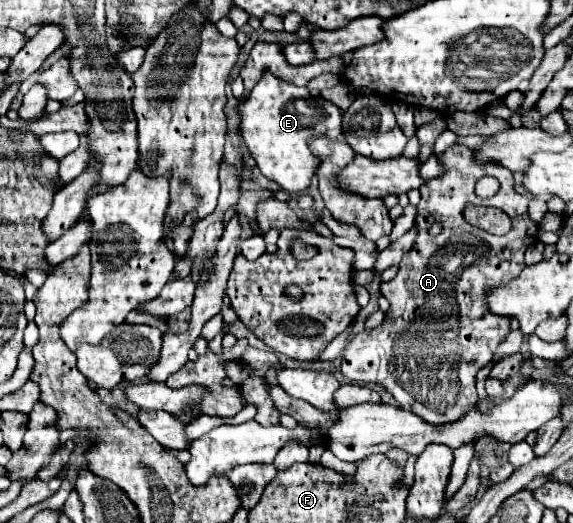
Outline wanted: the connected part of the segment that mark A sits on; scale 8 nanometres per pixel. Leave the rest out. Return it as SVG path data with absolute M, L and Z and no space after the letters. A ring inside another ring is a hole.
M454 143L452 147L448 147L440 155L440 161L446 167L444 175L430 179L428 185L420 189L422 199L418 203L418 217L416 217L416 227L418 227L416 245L404 255L404 261L400 261L398 275L392 281L382 283L380 287L382 295L390 301L390 311L386 313L386 321L380 327L354 335L342 353L342 367L340 367L344 377L348 377L350 381L358 381L358 383L372 381L372 383L384 385L394 395L394 399L398 401L402 409L438 427L462 419L470 409L476 407L476 401L478 401L476 373L492 361L494 351L510 333L510 319L488 313L486 291L496 285L516 279L526 267L524 251L528 247L528 239L530 239L530 245L536 243L538 239L538 225L530 221L528 217L528 197L516 193L514 177L510 169L502 167L500 163L480 165L472 149L460 143ZM486 175L492 175L500 181L500 191L490 199L482 199L474 193L476 181ZM468 203L494 205L502 209L510 219L514 219L512 229L506 235L496 237L492 233L486 233L478 227L464 223L462 211ZM434 223L442 225L442 233L438 235L428 233L428 229Z

